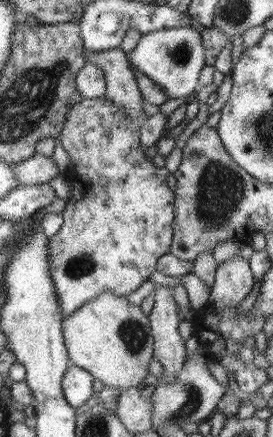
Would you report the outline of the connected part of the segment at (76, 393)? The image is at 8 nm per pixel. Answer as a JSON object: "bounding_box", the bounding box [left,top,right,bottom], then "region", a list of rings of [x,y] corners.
{"bounding_box":[62,363,94,409],"region":[[[71,363],[62,379],[63,394],[69,406],[76,409],[91,399],[94,379],[91,373]]]}

